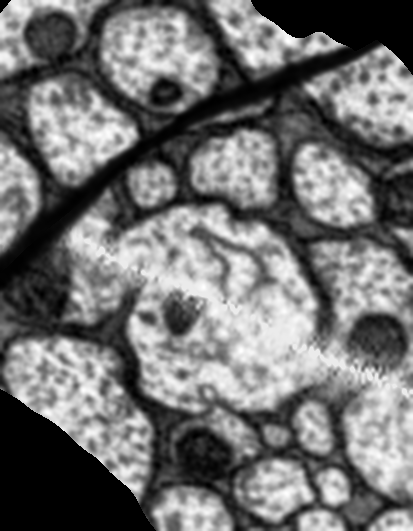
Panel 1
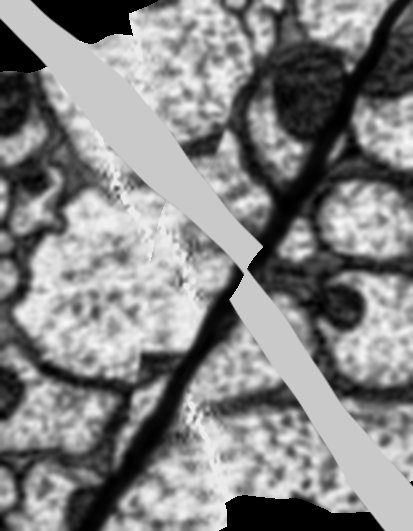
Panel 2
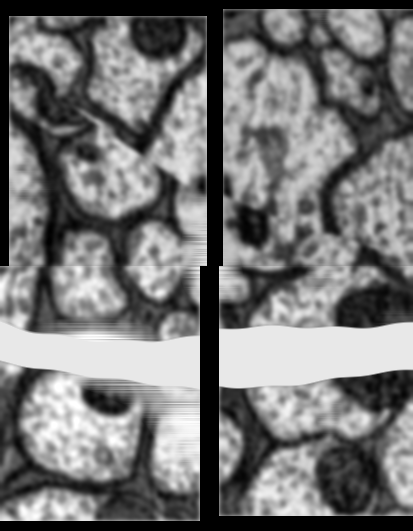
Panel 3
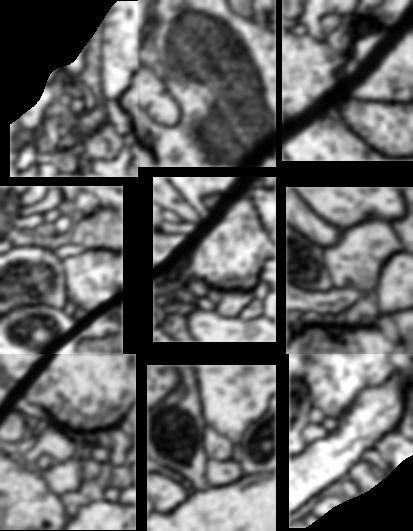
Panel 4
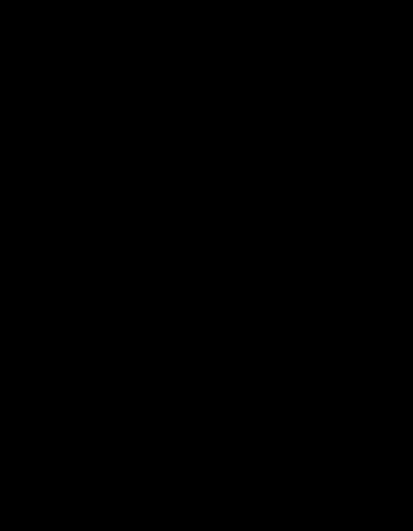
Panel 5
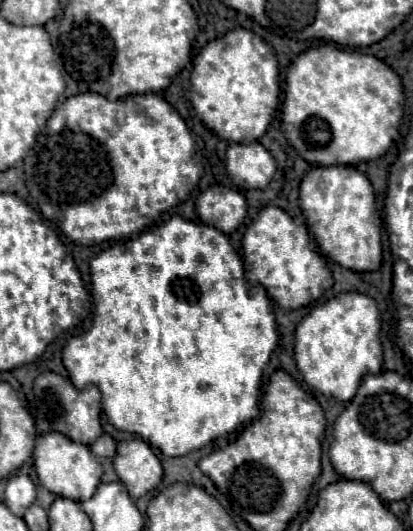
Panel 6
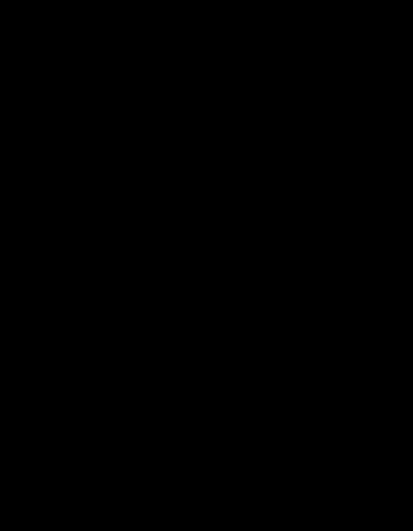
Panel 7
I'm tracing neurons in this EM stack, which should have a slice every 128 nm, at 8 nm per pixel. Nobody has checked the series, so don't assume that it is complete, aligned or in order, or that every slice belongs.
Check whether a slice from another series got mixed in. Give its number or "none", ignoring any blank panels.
4

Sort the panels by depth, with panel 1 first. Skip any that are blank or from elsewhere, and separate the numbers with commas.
1, 6, 2, 3

